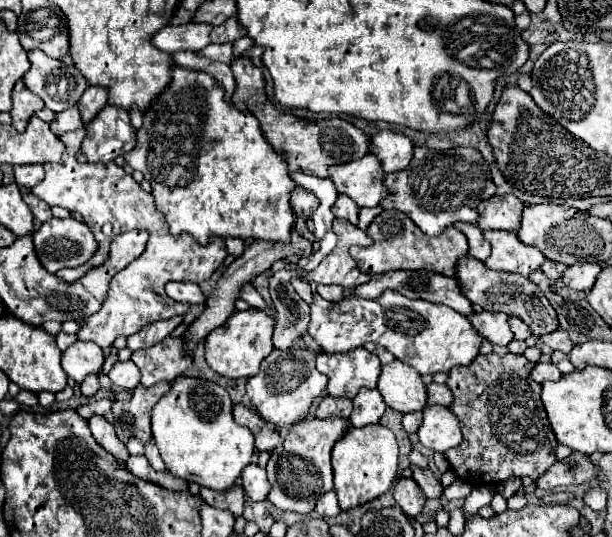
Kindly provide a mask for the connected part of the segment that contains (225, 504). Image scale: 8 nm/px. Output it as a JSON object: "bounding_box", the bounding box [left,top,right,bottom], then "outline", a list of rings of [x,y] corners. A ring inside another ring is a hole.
{"bounding_box":[200,484,244,518],"outline":[[[238,484],[232,486],[230,490],[226,490],[226,492],[216,492],[216,490],[210,490],[210,488],[200,488],[200,498],[204,502],[208,502],[210,506],[214,506],[214,508],[232,512],[234,518],[242,516],[242,510],[244,510],[244,490]]]}

